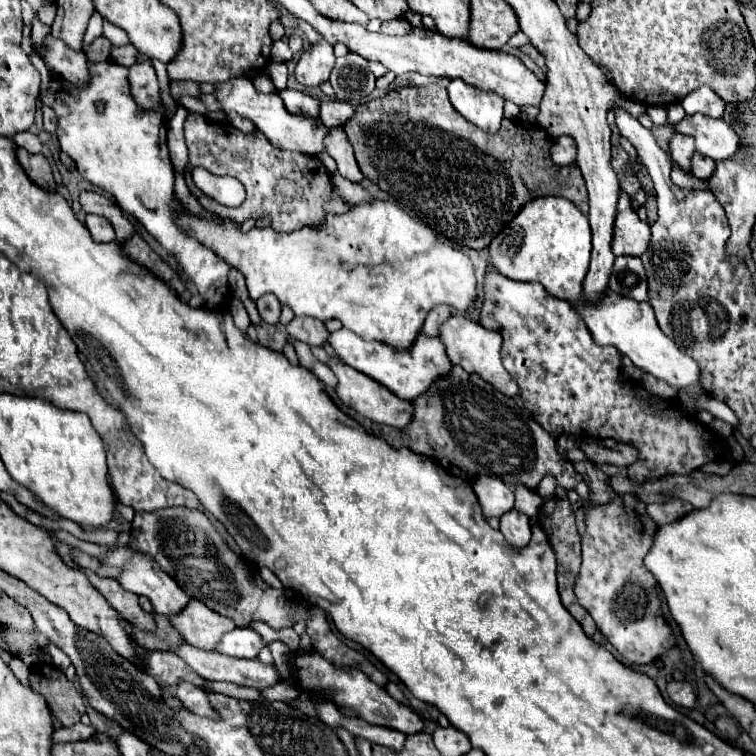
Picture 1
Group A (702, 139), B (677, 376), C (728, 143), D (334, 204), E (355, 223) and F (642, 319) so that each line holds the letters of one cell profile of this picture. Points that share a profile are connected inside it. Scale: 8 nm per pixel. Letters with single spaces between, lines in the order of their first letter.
A C
B F
D
E

